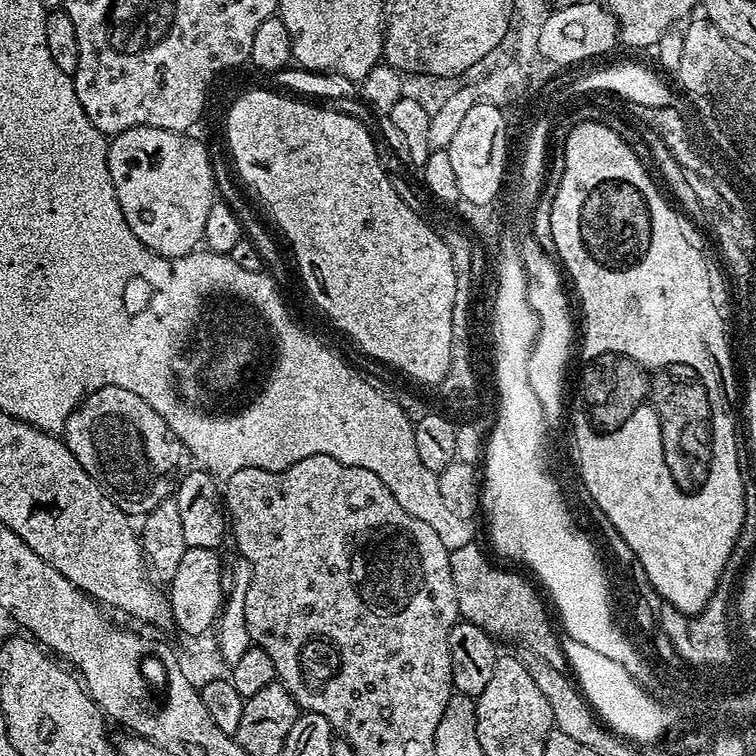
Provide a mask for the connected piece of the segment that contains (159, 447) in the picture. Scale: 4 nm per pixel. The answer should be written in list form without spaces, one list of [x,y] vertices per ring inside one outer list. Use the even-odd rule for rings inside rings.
[[[106,386],[87,396],[64,423],[62,439],[70,454],[78,458],[82,470],[86,470],[86,474],[90,474],[90,478],[94,478],[94,482],[98,482],[103,492],[130,518],[142,518],[177,491],[184,456],[186,460],[184,445],[149,404],[142,402],[138,394],[122,390],[122,386]]]

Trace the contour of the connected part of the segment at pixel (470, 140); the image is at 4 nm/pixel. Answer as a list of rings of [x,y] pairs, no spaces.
[[[478,103],[466,113],[459,129],[446,149],[450,154],[450,163],[454,166],[454,175],[458,178],[460,200],[463,203],[477,204],[484,208],[497,199],[499,183],[499,163],[506,155],[496,144],[496,129],[509,125],[509,117],[504,117],[505,109],[498,105]]]

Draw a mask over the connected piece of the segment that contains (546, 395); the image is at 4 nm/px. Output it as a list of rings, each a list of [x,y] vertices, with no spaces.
[[[530,238],[523,241],[523,246],[524,269],[528,275],[528,297],[530,298],[530,306],[536,311],[536,317],[540,323],[536,345],[530,354],[530,362],[528,363],[530,366],[530,387],[534,389],[534,395],[538,397],[538,406],[542,406],[548,412],[548,418],[556,426],[564,420],[562,414],[562,408],[566,404],[566,398],[564,398],[564,371],[568,368],[568,355],[571,352],[573,355],[574,352],[574,344],[572,348],[572,308],[568,305],[567,294],[564,293],[565,281],[562,279],[562,272],[557,261],[551,255],[548,257]]]

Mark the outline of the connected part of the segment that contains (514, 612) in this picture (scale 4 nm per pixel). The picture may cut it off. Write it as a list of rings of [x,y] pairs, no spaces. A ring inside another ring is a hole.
[[[477,541],[451,549],[450,574],[461,617],[482,629],[493,639],[520,644],[531,655],[542,658],[555,669],[567,669],[561,639],[548,620],[546,608],[535,588],[522,576],[492,566]]]

